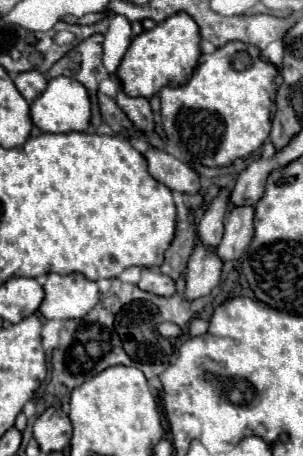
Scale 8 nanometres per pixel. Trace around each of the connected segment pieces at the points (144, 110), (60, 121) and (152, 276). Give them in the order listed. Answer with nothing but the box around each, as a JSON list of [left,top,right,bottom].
[[116,88,154,132],[30,76,90,134],[138,268,176,296]]

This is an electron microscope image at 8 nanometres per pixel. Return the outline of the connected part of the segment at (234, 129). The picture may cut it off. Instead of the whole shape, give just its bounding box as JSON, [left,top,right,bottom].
[160,42,282,168]

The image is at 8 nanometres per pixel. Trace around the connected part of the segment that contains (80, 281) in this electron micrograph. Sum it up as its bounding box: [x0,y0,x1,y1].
[40,274,98,320]

